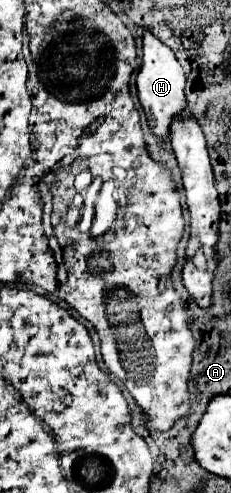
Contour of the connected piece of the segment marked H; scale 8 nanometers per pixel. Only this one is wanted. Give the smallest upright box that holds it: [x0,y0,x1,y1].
[137,32,185,140]

